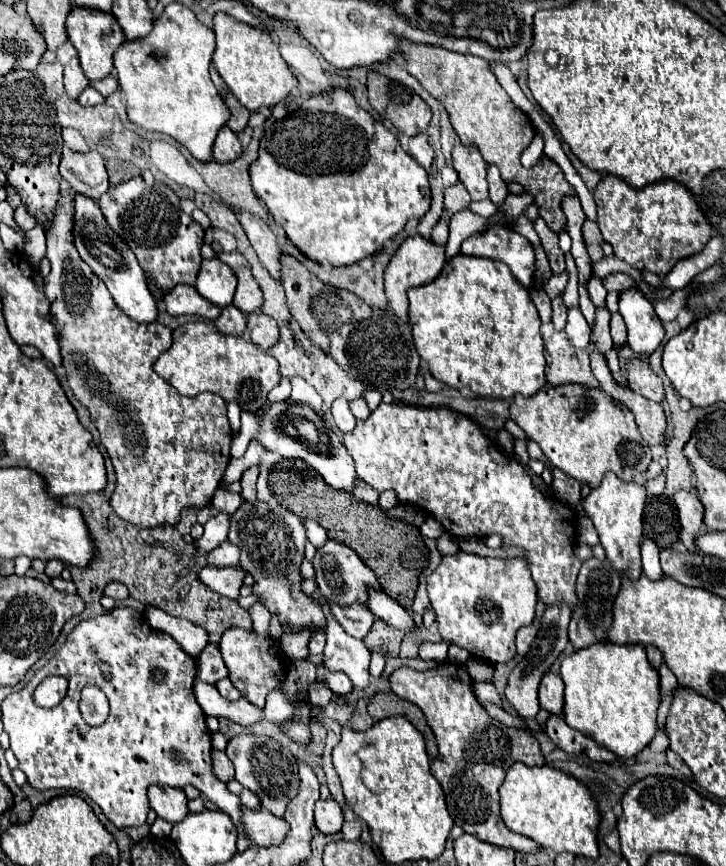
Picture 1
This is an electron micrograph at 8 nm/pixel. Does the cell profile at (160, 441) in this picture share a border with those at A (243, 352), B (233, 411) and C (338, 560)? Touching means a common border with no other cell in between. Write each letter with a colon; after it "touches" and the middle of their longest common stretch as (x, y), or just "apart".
A: touches (172, 385)
B: touches (228, 420)
C: apart

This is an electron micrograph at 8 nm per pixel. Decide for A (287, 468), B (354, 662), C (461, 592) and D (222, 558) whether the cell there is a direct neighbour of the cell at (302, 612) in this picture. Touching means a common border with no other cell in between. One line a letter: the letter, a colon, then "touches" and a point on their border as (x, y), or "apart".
A: touches (292, 511)
B: touches (322, 611)
C: apart
D: touches (238, 549)

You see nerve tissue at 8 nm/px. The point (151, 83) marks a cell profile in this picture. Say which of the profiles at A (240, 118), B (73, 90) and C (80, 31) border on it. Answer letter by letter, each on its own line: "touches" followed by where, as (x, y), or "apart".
A: touches (219, 94)
B: apart
C: touches (114, 53)

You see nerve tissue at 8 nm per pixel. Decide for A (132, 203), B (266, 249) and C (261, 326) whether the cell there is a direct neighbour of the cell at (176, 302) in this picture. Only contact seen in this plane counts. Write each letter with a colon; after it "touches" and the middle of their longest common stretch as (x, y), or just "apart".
A: touches (177, 285)
B: apart
C: apart

